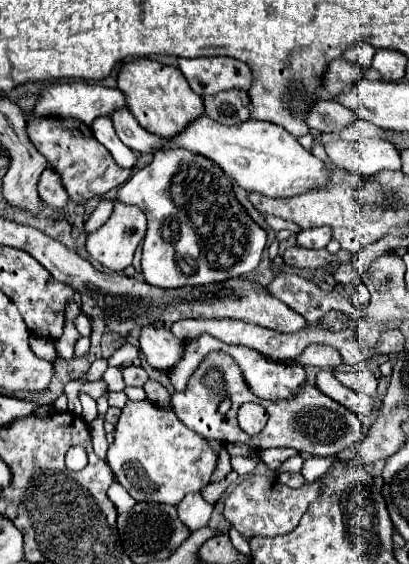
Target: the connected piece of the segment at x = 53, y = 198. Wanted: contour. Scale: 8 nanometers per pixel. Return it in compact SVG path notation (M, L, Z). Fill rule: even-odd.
M46 168L42 172L40 182L38 182L38 192L40 192L42 202L52 208L64 208L68 202L68 194L66 194L58 174L52 168Z

